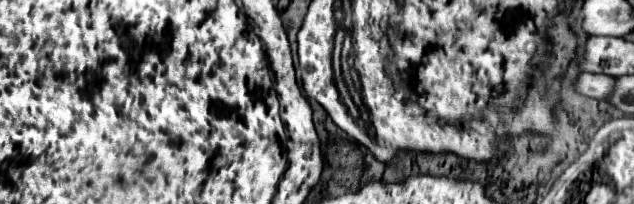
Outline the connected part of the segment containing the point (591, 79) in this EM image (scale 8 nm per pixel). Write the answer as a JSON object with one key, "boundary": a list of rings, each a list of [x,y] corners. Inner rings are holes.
{"boundary":[[[580,74],[576,88],[580,94],[590,96],[590,98],[598,98],[598,100],[606,100],[608,94],[612,94],[616,84],[616,78],[608,78],[604,74]]]}

